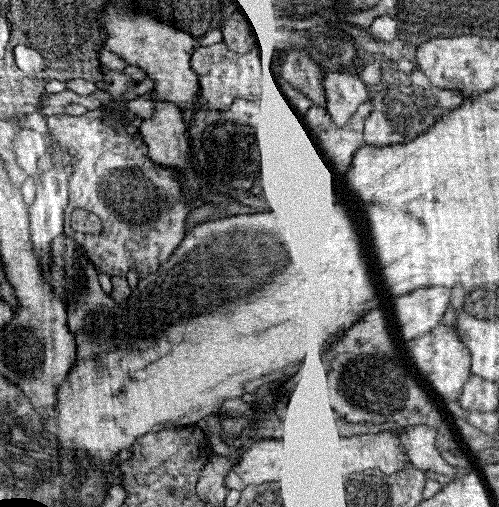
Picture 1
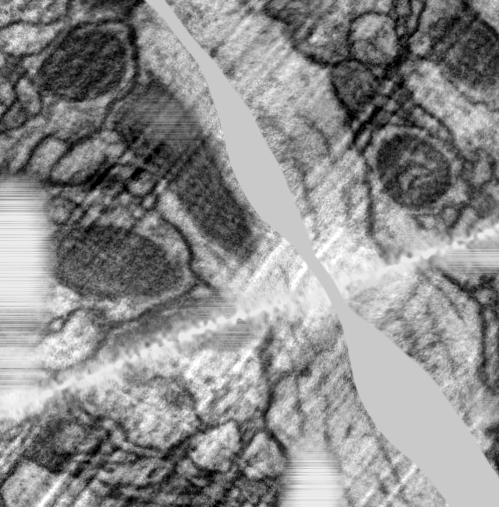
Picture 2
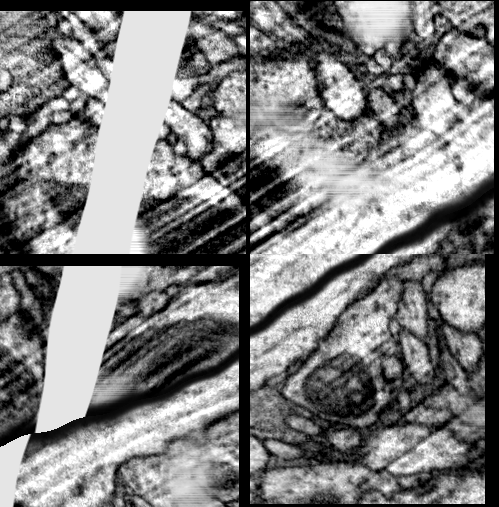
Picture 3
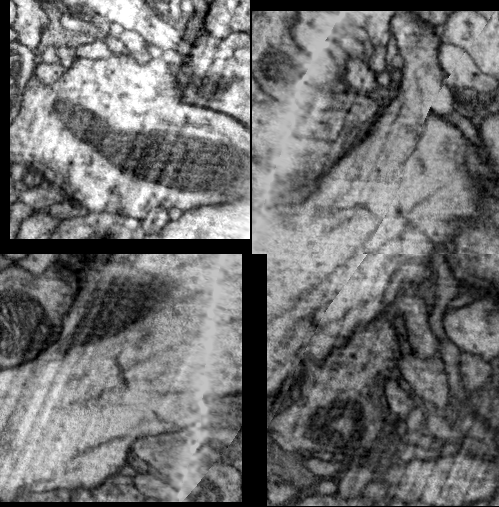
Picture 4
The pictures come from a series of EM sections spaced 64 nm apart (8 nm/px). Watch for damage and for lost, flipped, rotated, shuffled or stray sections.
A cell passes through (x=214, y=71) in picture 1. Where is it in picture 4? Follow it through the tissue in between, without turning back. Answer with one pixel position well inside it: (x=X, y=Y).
(x=259, y=36)

